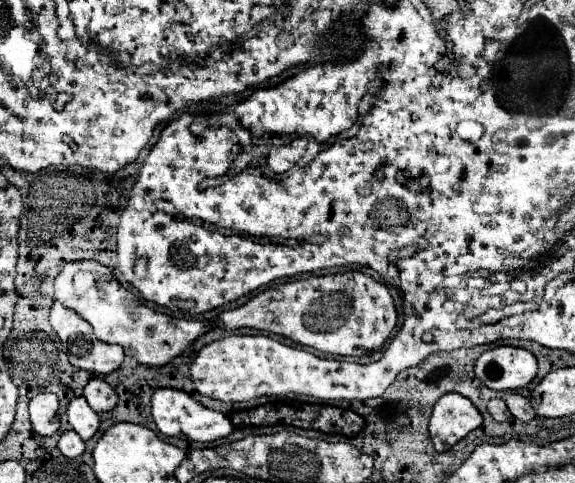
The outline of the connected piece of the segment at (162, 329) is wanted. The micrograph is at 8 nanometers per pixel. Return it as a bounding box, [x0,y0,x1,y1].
[55,260,207,366]

